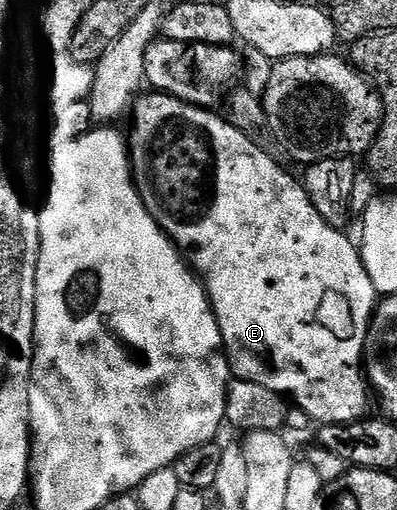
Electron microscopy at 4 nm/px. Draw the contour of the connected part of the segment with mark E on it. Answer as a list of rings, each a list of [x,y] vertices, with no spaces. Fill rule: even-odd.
[[[147,92],[136,101],[131,118],[131,134],[129,133],[129,153],[131,155],[131,171],[135,175],[135,183],[139,194],[143,197],[151,214],[159,221],[159,227],[171,237],[185,255],[190,267],[196,275],[201,276],[203,287],[207,290],[207,298],[211,301],[213,312],[217,316],[217,324],[221,328],[223,348],[227,352],[235,378],[249,380],[257,384],[265,384],[265,388],[278,390],[294,405],[299,406],[316,423],[358,422],[368,417],[367,394],[369,398],[369,378],[365,373],[365,351],[367,335],[371,333],[371,320],[375,316],[377,295],[373,288],[373,280],[369,280],[369,272],[363,267],[363,256],[358,245],[355,246],[343,235],[338,226],[331,226],[317,212],[307,195],[307,187],[298,177],[294,178],[282,165],[264,152],[245,132],[223,118],[214,109],[205,106],[194,106],[183,98],[174,98],[168,94]]]

